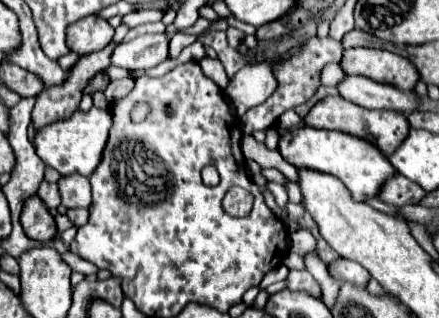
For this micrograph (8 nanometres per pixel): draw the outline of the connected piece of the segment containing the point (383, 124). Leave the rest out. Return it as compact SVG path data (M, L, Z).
M326 96L320 102L316 102L310 112L302 118L306 126L318 128L318 130L338 130L344 134L352 134L356 138L362 138L370 144L374 144L386 158L394 154L394 150L400 146L400 142L406 140L406 134L410 130L410 124L404 114L392 112L392 110L366 110L354 102L348 102L342 96Z

